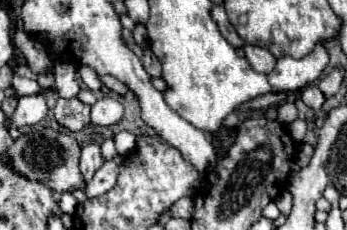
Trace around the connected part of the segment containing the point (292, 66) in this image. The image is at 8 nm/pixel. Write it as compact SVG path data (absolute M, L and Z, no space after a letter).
M320 42L304 58L292 58L292 56L278 58L278 64L268 74L268 80L274 92L294 92L308 84L314 84L322 76L328 60L330 60L328 50Z

